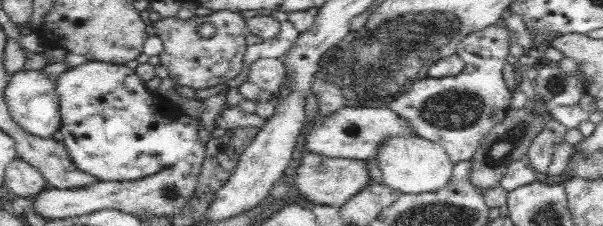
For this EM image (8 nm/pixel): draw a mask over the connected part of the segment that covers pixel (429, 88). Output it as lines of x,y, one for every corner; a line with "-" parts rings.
494,24
486,29
471,33
468,37
457,45
458,57
464,62
464,67
459,74
454,77
442,77
442,79
424,79
414,82
414,85
400,97
387,103
387,108
391,109
396,117
399,117
414,133
428,141
435,142
443,147
450,158
450,162
456,165
461,162
474,160
476,151
482,146
484,137
504,121
507,116
508,103
512,92
506,88
502,71
506,65
508,57
508,46
510,43
509,31
503,24

